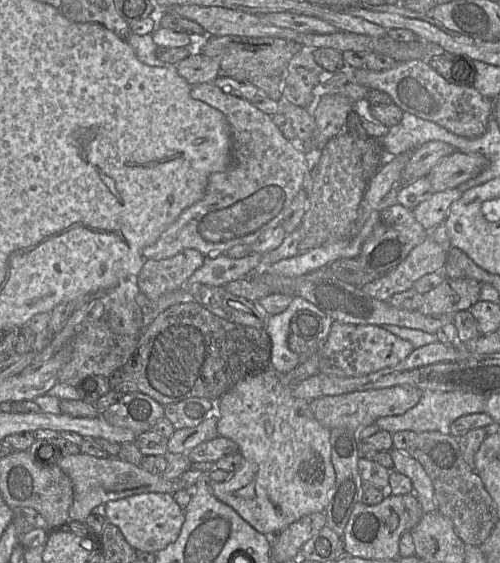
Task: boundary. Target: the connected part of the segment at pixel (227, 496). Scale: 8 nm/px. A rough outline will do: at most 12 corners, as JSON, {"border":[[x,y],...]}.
{"border":[[270,368],[217,400],[211,492],[267,536],[325,511],[331,430]]}

